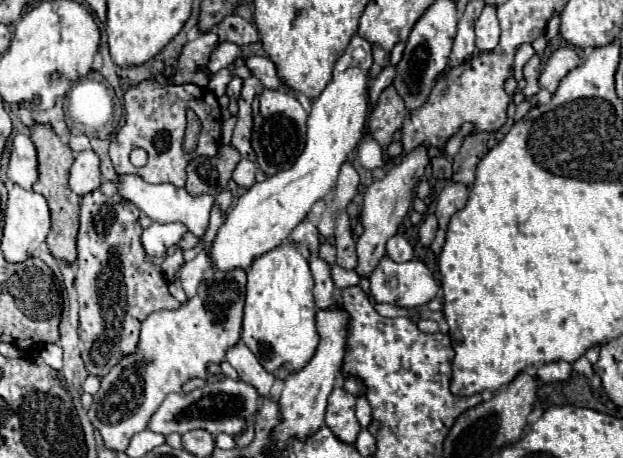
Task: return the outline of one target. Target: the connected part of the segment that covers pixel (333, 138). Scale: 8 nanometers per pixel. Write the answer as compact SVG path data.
M354 35L342 57L336 61L332 81L312 103L304 153L288 171L280 171L272 177L266 177L266 181L254 183L250 189L246 189L238 197L236 207L224 219L224 225L218 231L210 253L216 269L248 269L258 257L282 245L292 229L308 215L310 207L330 193L342 163L362 139L368 117L368 85L372 61L372 45L364 37Z

